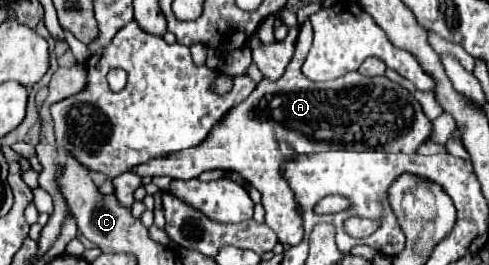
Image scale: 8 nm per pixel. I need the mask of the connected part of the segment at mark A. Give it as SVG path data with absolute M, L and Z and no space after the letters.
M307 19L300 26L294 58L280 80L270 82L264 78L252 96L216 124L212 136L208 136L204 144L188 148L188 152L176 152L176 156L168 156L168 160L140 164L140 168L132 170L141 178L168 176L174 180L192 180L206 170L236 172L262 194L266 224L276 232L278 240L290 246L298 244L302 240L302 220L296 212L292 192L288 192L288 184L280 180L280 164L288 160L288 156L326 150L382 150L412 154L432 132L432 122L424 116L416 98L386 76L368 78L360 72L350 72L334 82L308 80L300 68L312 41L312 25Z

